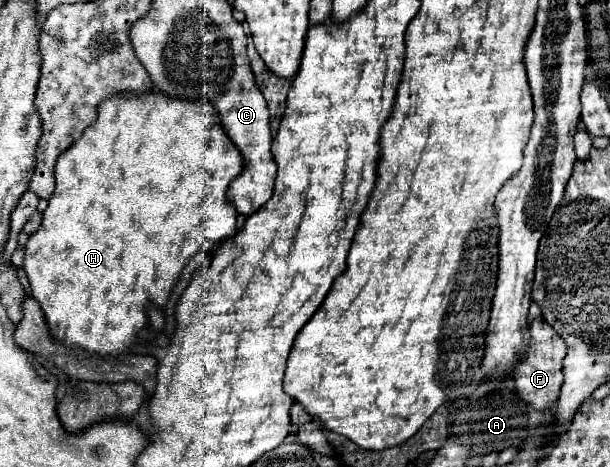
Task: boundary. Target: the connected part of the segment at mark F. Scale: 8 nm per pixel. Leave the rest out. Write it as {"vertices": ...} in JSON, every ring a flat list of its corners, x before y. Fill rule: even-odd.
{"vertices":[[541,318,531,322,529,330,531,330,529,352,521,362,517,362,517,366,513,370,515,388,517,388,519,396,527,404,531,404,535,410,547,410,557,402,559,390,561,390,561,384,563,384,561,362,565,358,565,342,563,342,563,338,559,338,559,334,547,322,541,322]]}

